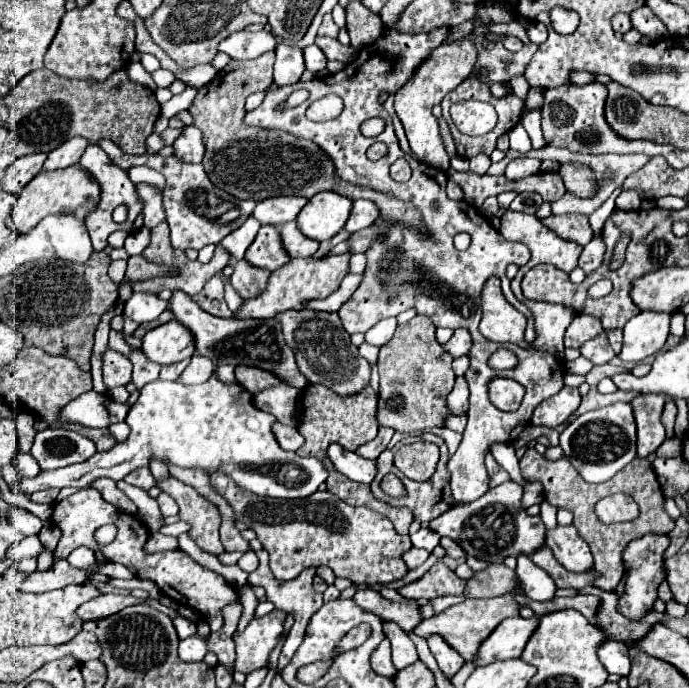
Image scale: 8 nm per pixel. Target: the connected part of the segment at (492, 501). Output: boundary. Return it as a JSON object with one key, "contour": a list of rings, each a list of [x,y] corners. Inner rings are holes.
{"contour":[[[507,481],[473,503],[457,505],[431,521],[431,529],[439,535],[451,537],[455,543],[463,547],[463,551],[471,557],[483,559],[487,563],[501,563],[509,555],[531,555],[539,547],[545,545],[545,525],[541,517],[529,517],[521,507],[523,487],[515,481]]]}

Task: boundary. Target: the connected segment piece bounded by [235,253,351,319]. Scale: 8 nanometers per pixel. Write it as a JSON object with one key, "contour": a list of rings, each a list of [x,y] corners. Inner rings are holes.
{"contour":[[[349,253],[343,255],[329,255],[329,257],[321,257],[321,259],[313,259],[313,257],[299,257],[299,259],[291,259],[289,263],[285,263],[283,267],[279,267],[277,271],[271,273],[269,283],[265,287],[265,291],[261,291],[261,295],[253,297],[253,299],[245,299],[241,309],[235,313],[237,319],[271,319],[283,311],[289,309],[305,309],[305,303],[311,299],[325,299],[329,297],[333,291],[339,289],[343,277],[349,273]]]}

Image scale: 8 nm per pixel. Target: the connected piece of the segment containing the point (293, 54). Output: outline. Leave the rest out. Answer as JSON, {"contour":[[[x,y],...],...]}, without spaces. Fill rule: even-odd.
{"contour":[[[279,43],[277,49],[277,59],[275,59],[275,73],[273,73],[273,83],[283,87],[283,85],[293,85],[301,79],[305,71],[303,63],[303,51],[297,45],[287,45]]]}

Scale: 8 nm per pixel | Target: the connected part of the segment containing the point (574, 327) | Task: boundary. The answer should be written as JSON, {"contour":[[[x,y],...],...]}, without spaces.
{"contour":[[[577,315],[573,323],[565,331],[565,347],[579,349],[585,341],[597,337],[601,333],[601,323],[589,315]]]}

